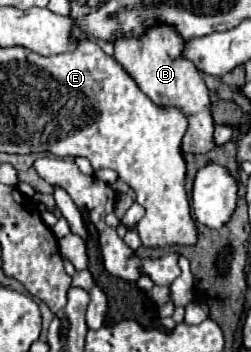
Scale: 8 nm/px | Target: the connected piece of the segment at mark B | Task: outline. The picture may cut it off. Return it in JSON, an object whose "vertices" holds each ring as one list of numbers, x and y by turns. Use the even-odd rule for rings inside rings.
{"vertices":[[157,22,137,38,117,38,113,46,115,60,135,78,139,88,153,102,161,106,177,106,187,114,189,130,183,138,183,152,205,154,213,150,215,144,213,144,213,118,209,110,209,90,199,70,195,70,195,64,187,62,187,58,179,58,185,46,185,40,179,38,179,32,173,26]]}

